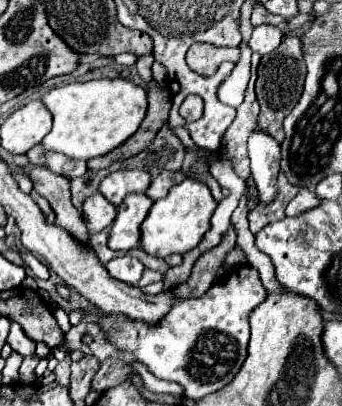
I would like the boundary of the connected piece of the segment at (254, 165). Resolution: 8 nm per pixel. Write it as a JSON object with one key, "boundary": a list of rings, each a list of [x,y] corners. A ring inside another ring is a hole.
{"boundary":[[[252,132],[248,138],[248,154],[260,202],[270,202],[276,194],[276,176],[280,172],[280,144],[270,134]]]}

